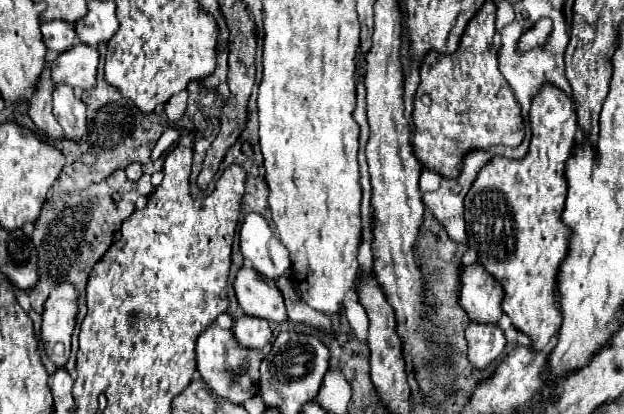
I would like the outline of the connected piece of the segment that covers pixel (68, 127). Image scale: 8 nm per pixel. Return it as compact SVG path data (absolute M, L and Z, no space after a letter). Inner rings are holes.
M57 84L53 90L53 114L67 138L81 138L85 134L85 104L75 96L67 84Z

